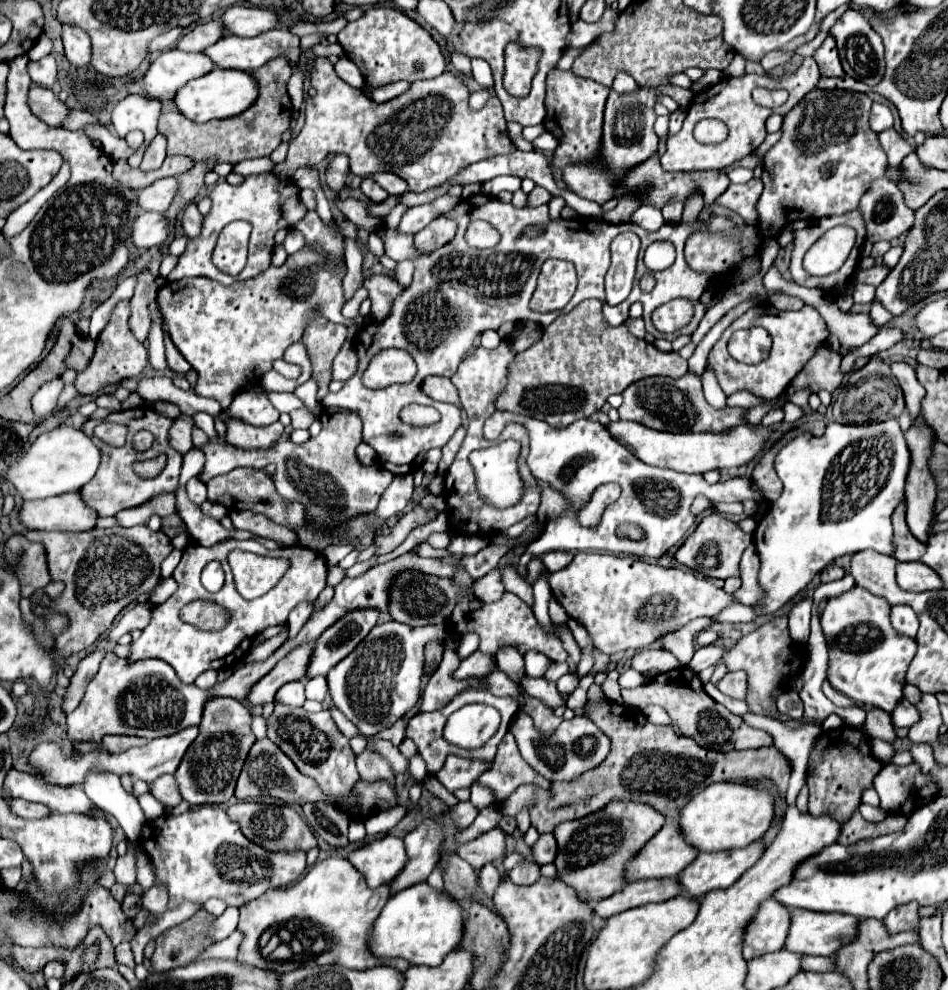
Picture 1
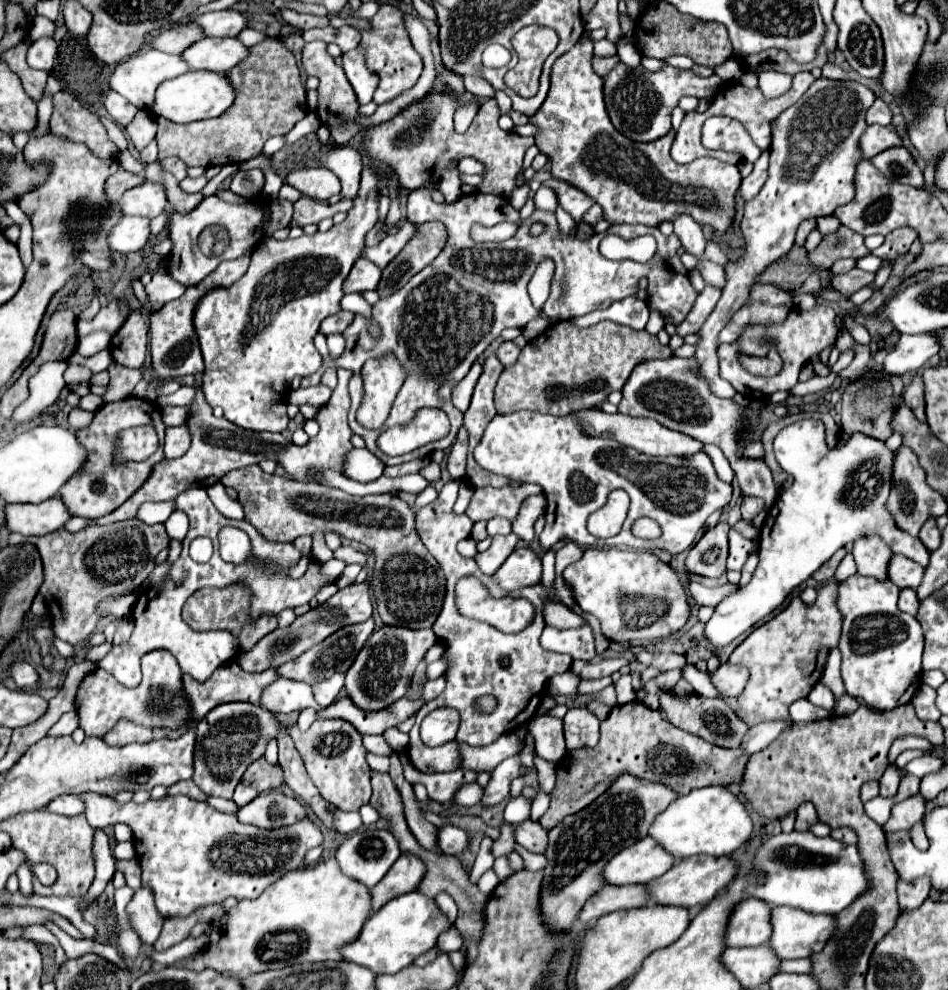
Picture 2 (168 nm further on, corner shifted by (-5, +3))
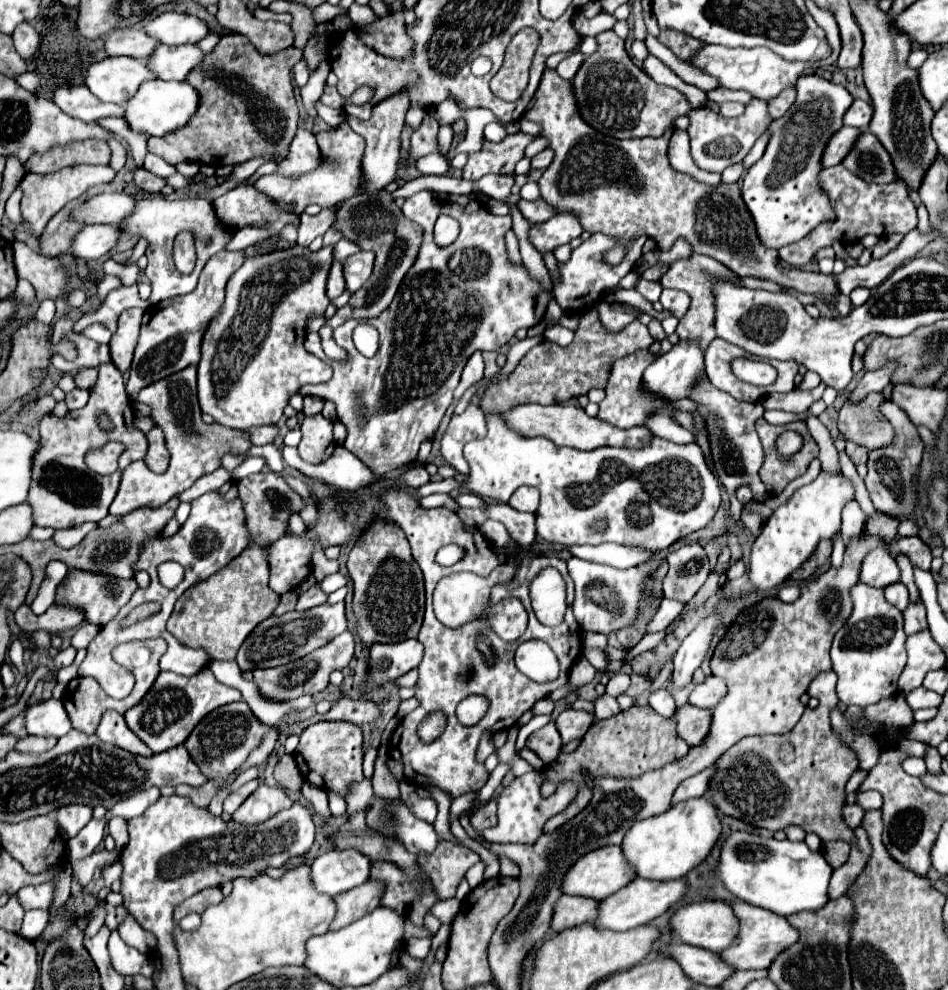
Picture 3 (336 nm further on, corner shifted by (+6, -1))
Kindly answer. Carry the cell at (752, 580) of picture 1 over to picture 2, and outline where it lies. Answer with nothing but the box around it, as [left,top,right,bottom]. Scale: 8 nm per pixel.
[689,583,737,605]

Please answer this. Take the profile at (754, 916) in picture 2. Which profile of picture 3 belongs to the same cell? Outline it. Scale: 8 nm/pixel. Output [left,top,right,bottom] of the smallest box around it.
[670,901,740,953]

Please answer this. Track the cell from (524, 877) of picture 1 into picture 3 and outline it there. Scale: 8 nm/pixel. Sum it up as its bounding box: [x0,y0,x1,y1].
[464,837,500,879]

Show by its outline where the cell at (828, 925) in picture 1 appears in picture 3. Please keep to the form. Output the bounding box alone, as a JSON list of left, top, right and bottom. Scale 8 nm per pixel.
[720,903,800,969]

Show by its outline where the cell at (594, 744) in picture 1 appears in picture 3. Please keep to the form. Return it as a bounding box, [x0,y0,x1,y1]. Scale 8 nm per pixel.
[556,709,594,745]

